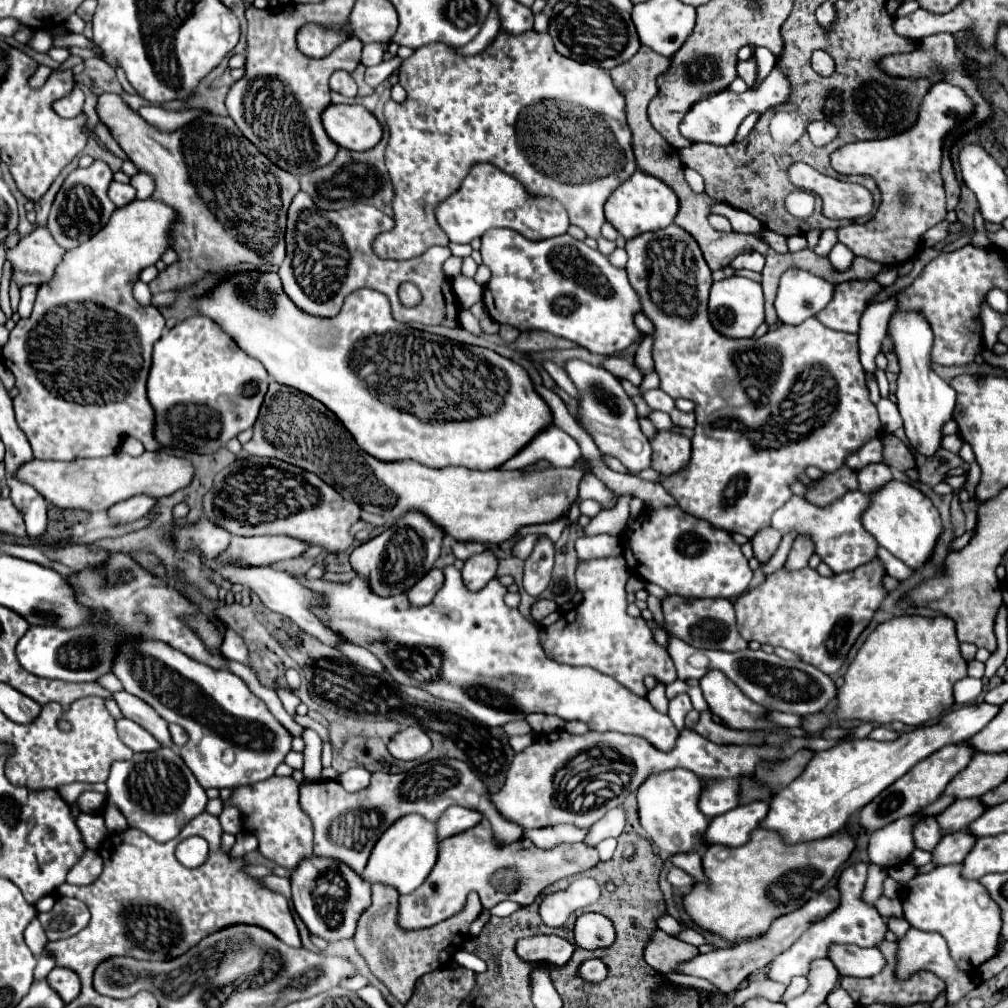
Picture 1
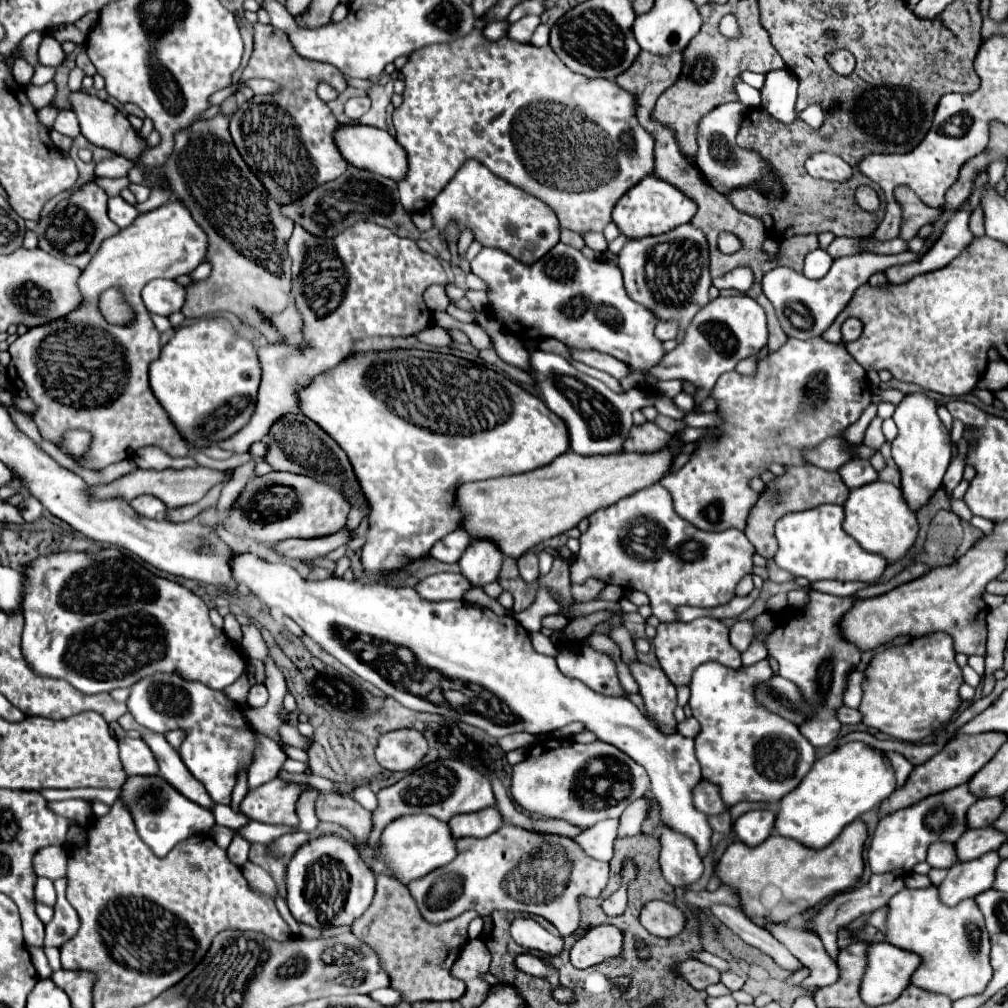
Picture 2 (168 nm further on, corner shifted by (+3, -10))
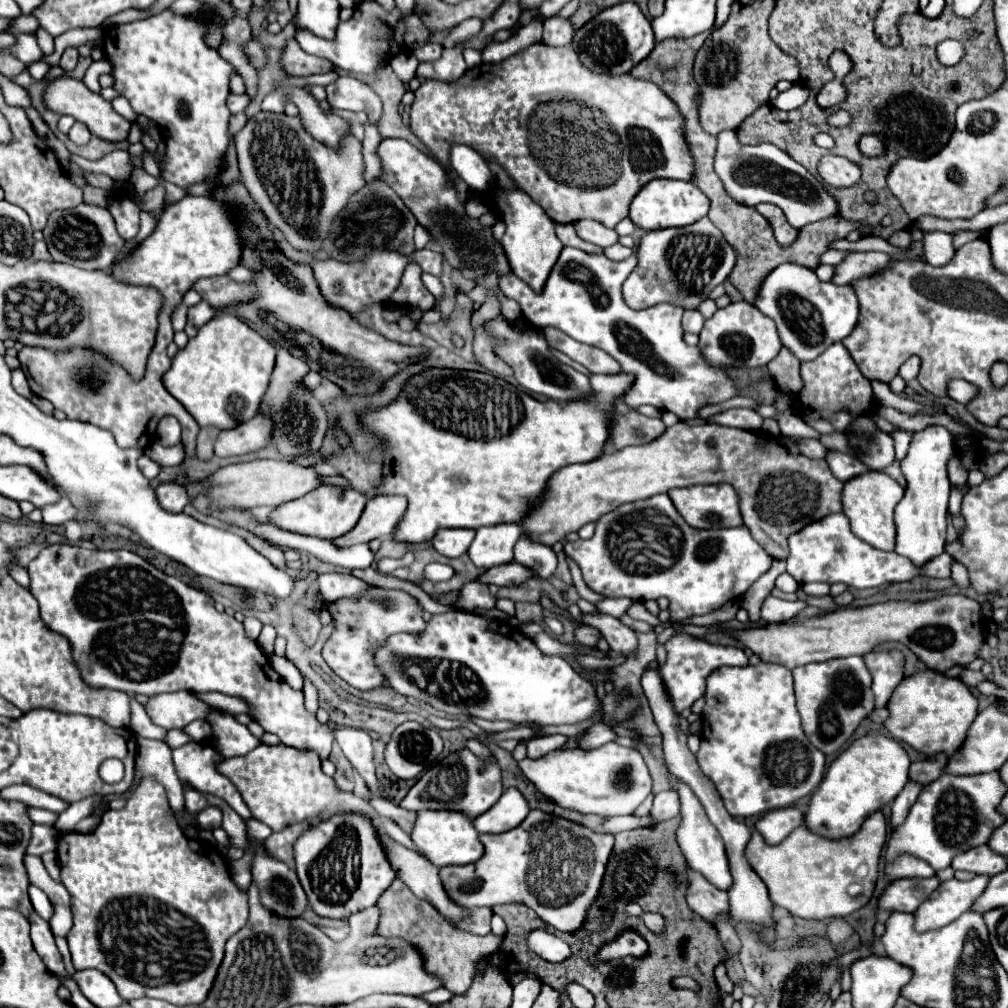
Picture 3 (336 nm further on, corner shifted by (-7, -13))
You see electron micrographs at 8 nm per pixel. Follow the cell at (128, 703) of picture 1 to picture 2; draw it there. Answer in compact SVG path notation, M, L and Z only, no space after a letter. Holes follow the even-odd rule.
M124 713L118 723L124 727L124 729L138 729L142 733L142 739L146 741L146 745L152 749L158 765L160 765L160 775L170 781L170 785L174 785L184 797L188 797L190 801L210 809L214 801L210 801L206 789L202 789L200 781L196 781L192 777L192 773L186 769L186 765L182 763L178 751L172 749L172 745L164 739L164 735L160 733L154 733L142 725L138 725L134 721L134 717L130 713Z

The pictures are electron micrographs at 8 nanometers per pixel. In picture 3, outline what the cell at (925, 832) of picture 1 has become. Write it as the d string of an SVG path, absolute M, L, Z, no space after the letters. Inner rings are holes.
M988 846L972 848L972 852L964 852L964 856L956 856L952 862L954 870L968 870L974 874L996 876L1006 870L1006 856L996 854Z

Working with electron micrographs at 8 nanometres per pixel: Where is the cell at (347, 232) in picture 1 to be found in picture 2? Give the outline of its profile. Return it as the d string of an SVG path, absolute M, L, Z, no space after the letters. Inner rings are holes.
M358 221L356 225L348 227L344 233L322 239L308 233L302 225L294 225L292 237L288 239L288 253L292 259L292 297L296 301L296 309L302 315L302 345L294 347L286 341L282 343L268 343L258 349L258 359L262 367L262 383L258 393L258 403L254 417L246 429L240 429L236 437L230 441L222 441L222 449L230 449L234 453L246 453L254 441L262 441L270 431L270 423L274 423L282 413L288 413L296 407L296 393L302 385L306 385L314 375L334 367L342 361L354 347L356 341L374 337L374 335L416 335L432 327L432 319L422 319L426 309L424 303L424 289L434 283L446 283L446 273L438 259L430 253L424 253L416 241L402 239L394 235L390 229L382 225L374 225L372 221Z

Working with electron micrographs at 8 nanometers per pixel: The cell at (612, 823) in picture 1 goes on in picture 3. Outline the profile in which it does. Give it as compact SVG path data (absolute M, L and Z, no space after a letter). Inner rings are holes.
M666 790L666 792L656 794L654 806L652 806L652 816L654 816L656 822L670 820L670 818L674 818L678 814L680 814L680 800L678 800L676 790Z

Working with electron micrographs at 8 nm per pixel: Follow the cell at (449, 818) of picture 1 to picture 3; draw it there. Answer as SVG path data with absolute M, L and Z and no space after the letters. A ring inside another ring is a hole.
M508 788L488 812L474 818L474 824L480 834L500 834L516 828L526 818L528 812L530 806L526 798L520 794L520 790Z

